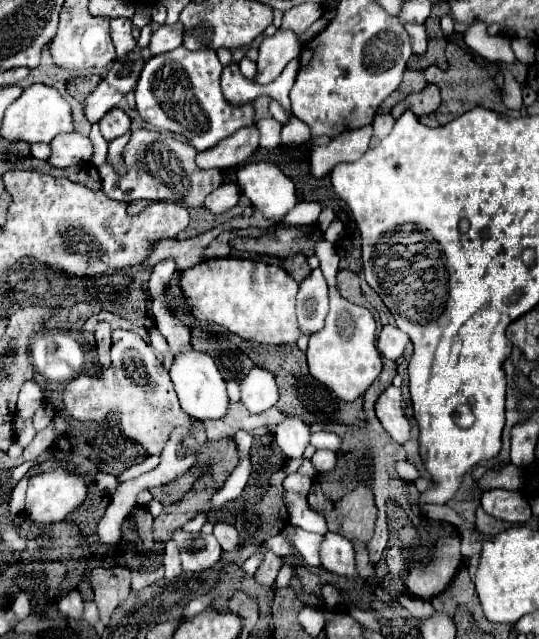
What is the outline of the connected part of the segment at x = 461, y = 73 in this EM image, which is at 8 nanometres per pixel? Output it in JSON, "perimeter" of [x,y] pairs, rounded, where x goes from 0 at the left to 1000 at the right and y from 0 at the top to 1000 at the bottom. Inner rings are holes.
{"perimeter":[[[831,66],[831,72],[827,72],[827,91],[831,91],[831,110],[816,110],[816,106],[794,106],[790,110],[790,125],[801,128],[801,131],[809,131],[816,138],[816,144],[820,144],[820,163],[816,163],[813,175],[801,178],[805,194],[820,197],[820,194],[835,191],[839,185],[861,178],[865,172],[872,172],[872,169],[879,169],[887,163],[898,166],[898,169],[909,169],[909,172],[917,172],[924,178],[954,182],[954,175],[931,163],[931,150],[928,150],[928,141],[917,131],[917,125],[905,119],[905,113],[898,106],[891,106],[876,94],[876,88],[861,75],[846,72],[842,66]],[[876,122],[891,122],[891,125],[876,125]],[[905,160],[920,160],[920,163],[905,163]]]}

